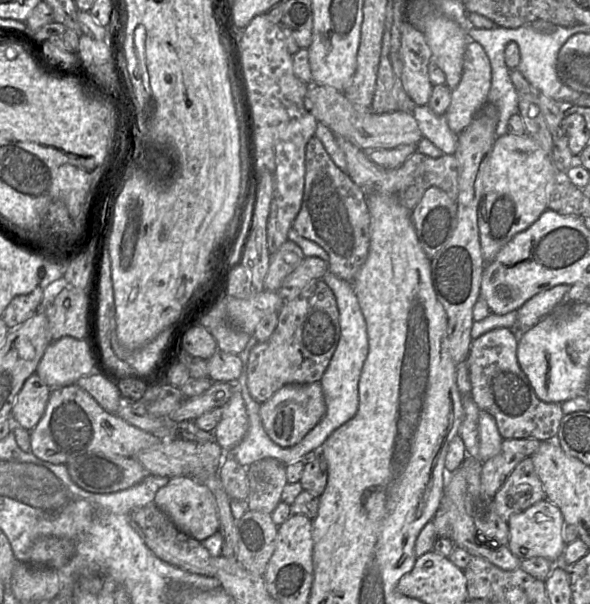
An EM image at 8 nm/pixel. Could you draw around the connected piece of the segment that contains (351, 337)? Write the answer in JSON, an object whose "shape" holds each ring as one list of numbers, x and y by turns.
{"shape":[[329,269,322,279,335,295,341,331,337,348,320,380,326,404,326,413,298,444,288,447,290,451,285,451,296,453,296,455,281,457,277,453,267,454,267,458,279,459,285,466,301,461,301,458,310,452,319,452,328,437,356,415,359,405,359,379,368,354,366,322,354,291,353,282,339,278,330,272]]}

